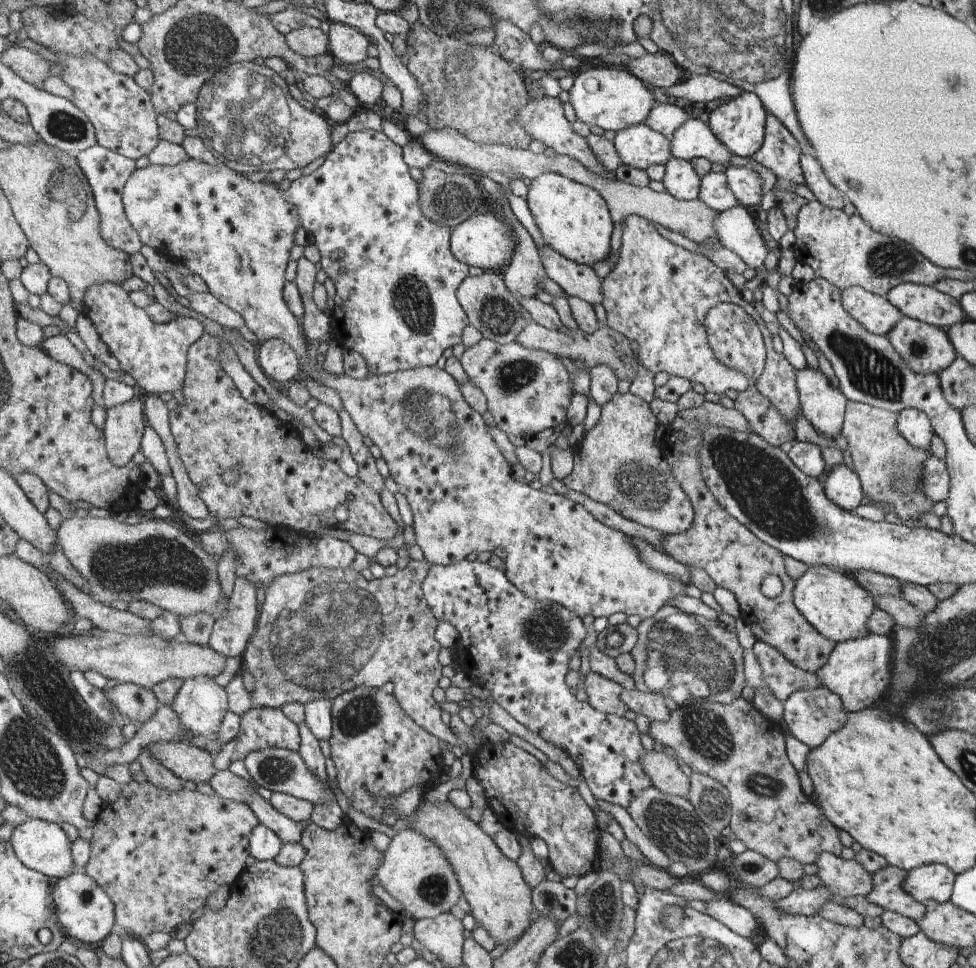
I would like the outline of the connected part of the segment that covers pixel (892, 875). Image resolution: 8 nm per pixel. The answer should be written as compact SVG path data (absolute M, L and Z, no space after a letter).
M891 865L882 868L872 876L874 888L867 895L868 902L880 906L916 922L924 918L926 906L914 901L904 890L903 883L908 871Z

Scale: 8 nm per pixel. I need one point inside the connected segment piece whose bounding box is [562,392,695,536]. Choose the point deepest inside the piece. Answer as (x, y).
(617, 463)

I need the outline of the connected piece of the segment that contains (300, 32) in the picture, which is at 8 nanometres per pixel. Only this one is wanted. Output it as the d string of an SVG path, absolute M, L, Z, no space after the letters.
M301 27L285 35L288 48L304 57L316 57L329 51L327 35L320 28Z

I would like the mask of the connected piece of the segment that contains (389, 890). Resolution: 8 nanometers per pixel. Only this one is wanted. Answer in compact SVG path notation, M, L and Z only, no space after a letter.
M407 829L397 833L384 851L383 864L376 870L375 884L390 903L415 922L452 911L463 890L447 856L427 836Z

